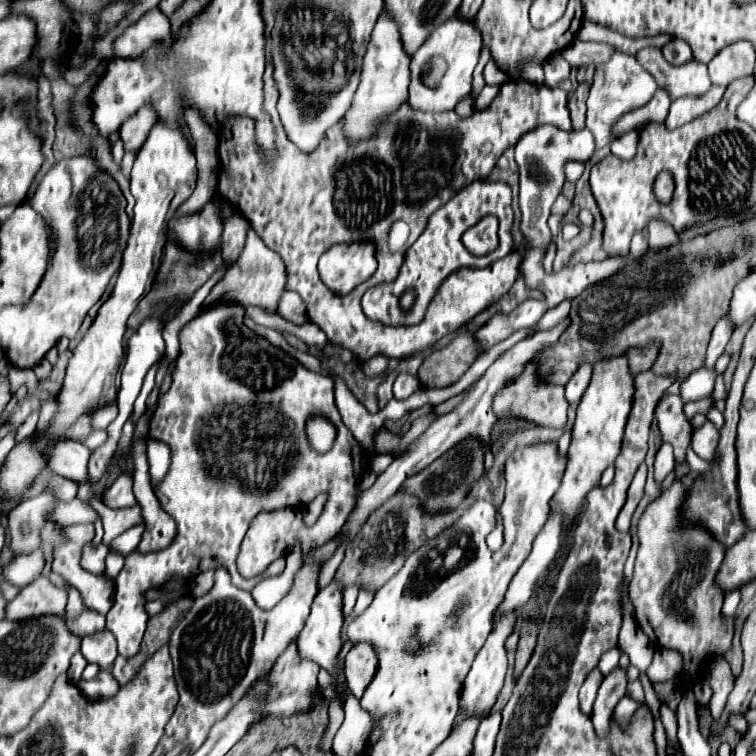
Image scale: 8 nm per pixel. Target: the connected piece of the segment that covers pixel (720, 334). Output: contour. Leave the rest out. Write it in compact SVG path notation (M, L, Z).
M722 316L712 332L712 338L710 338L710 346L708 346L708 356L706 356L706 368L712 368L718 360L718 356L724 352L730 336L734 332L734 324L730 322L728 316Z

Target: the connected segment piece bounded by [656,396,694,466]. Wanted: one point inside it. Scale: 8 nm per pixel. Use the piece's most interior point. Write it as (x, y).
(676, 432)

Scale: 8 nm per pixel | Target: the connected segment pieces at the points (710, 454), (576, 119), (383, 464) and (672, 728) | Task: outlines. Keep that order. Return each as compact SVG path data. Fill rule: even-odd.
M710 420L704 422L702 428L694 430L692 434L692 450L696 452L696 456L700 456L702 460L710 462L716 454L716 446L718 446L718 440L720 440L720 434L718 430L714 428L714 424Z
M582 82L576 92L574 92L574 98L568 102L568 108L570 108L570 116L572 116L572 128L574 130L580 130L584 128L584 116L586 116L586 94L588 94L590 86L586 82Z
M392 452L376 454L371 458L371 469L377 475L381 474L393 462L395 455Z
M664 703L661 704L659 712L662 724L664 728L666 728L666 736L668 736L670 740L676 740L676 730L678 730L678 724L675 712Z

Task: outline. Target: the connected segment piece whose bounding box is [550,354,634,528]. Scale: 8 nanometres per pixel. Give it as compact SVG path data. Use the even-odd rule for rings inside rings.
M622 354L622 356L598 360L594 364L592 380L578 404L576 422L572 428L572 444L568 450L568 466L562 484L550 504L552 510L562 510L562 514L566 514L564 528L568 528L570 522L580 514L580 510L584 508L586 494L600 482L602 472L610 464L614 464L620 452L632 402L634 402L634 376L628 368L628 358Z

